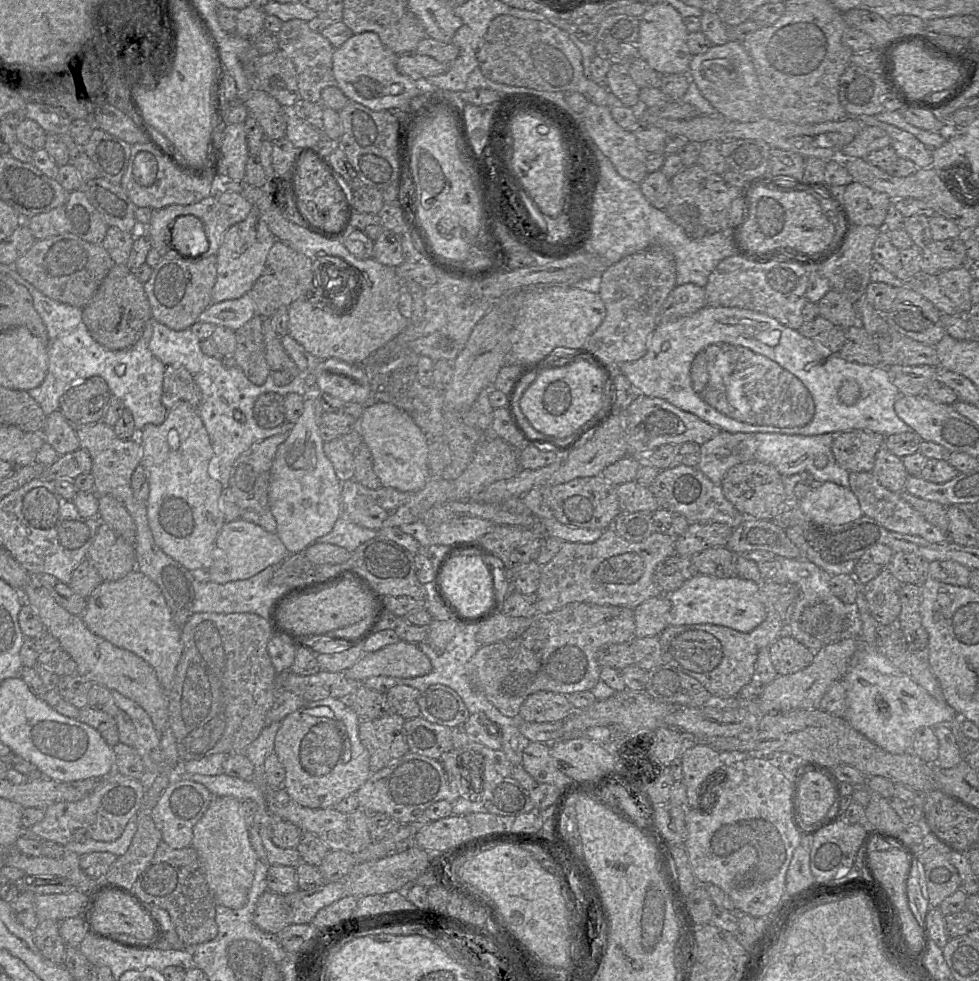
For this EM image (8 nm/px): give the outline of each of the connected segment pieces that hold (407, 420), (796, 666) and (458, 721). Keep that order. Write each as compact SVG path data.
M391 403L364 405L357 429L373 457L373 470L384 487L402 492L421 490L431 479L428 467L428 442L413 418Z
M789 634L782 635L769 646L771 662L778 675L789 675L808 667L815 653Z
M434 684L420 693L420 716L429 722L454 728L463 725L470 716L461 697L451 688Z

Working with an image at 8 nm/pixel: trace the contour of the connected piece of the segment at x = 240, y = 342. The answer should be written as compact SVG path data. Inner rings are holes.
M255 315L235 331L236 348L232 362L254 384L263 384L272 373L266 360L263 338L263 317Z

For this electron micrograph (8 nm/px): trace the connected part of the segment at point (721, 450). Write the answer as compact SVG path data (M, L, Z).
M721 431L700 445L698 469L713 483L721 485L726 472L733 466L755 460L755 433Z

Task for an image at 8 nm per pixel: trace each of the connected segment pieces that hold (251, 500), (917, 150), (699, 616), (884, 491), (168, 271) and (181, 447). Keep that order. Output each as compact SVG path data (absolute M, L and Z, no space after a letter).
M285 431L253 443L236 459L228 480L228 486L234 492L241 508L240 518L253 522L271 533L276 533L277 523L269 507L270 471L278 446L288 436L289 431Z
M862 115L855 118L862 123L863 127L876 126L886 131L890 137L890 146L898 157L911 160L919 169L931 167L931 150L912 134L891 124L881 122L875 116Z
M695 573L674 592L662 595L668 595L672 604L670 613L670 625L672 626L713 624L729 627L740 632L750 632L759 626L766 618L766 608L761 599L760 584L739 576L718 578Z
M850 472L849 488L856 495L863 515L873 518L886 529L902 534L917 535L932 543L949 540L947 533L928 522L919 511L901 497L900 493L884 487L872 472Z
M211 255L199 261L182 258L162 258L153 267L144 290L154 320L173 330L185 330L198 321L198 317L212 304L212 290L216 282L217 258Z
M185 401L177 402L168 410L163 423L146 424L137 434L141 447L141 466L148 482L149 495L146 501L147 518L156 545L168 556L195 574L206 572L214 561L216 538L226 523L220 504L223 485L209 477L208 464L213 457L213 448L198 413L198 410Z

